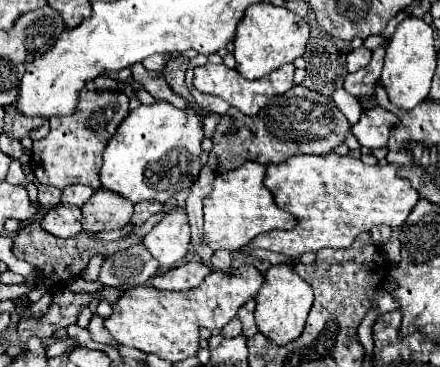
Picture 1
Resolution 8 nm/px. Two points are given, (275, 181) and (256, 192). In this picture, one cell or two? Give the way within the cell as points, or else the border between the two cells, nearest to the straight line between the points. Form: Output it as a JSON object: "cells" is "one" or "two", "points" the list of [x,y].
{"cells":"two","points":[[294,217],[291,213],[288,213],[288,211],[280,209],[276,205],[272,192],[264,185],[263,180],[264,175],[266,174],[265,166]]}

